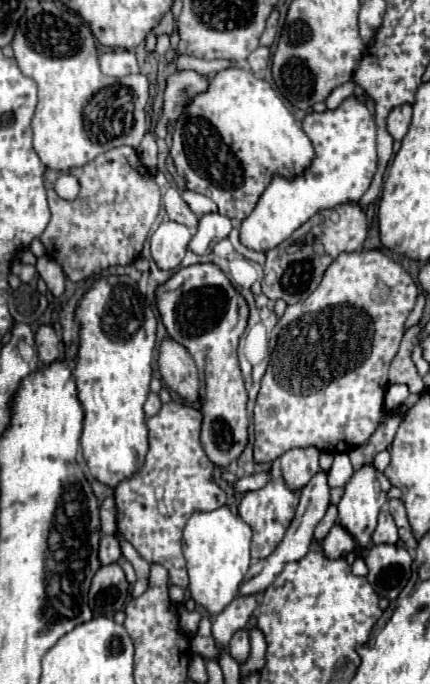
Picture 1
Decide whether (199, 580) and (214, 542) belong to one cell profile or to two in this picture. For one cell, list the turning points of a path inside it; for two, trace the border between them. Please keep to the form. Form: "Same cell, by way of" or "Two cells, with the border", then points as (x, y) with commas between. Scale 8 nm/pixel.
Same cell, by way of (210, 558)

